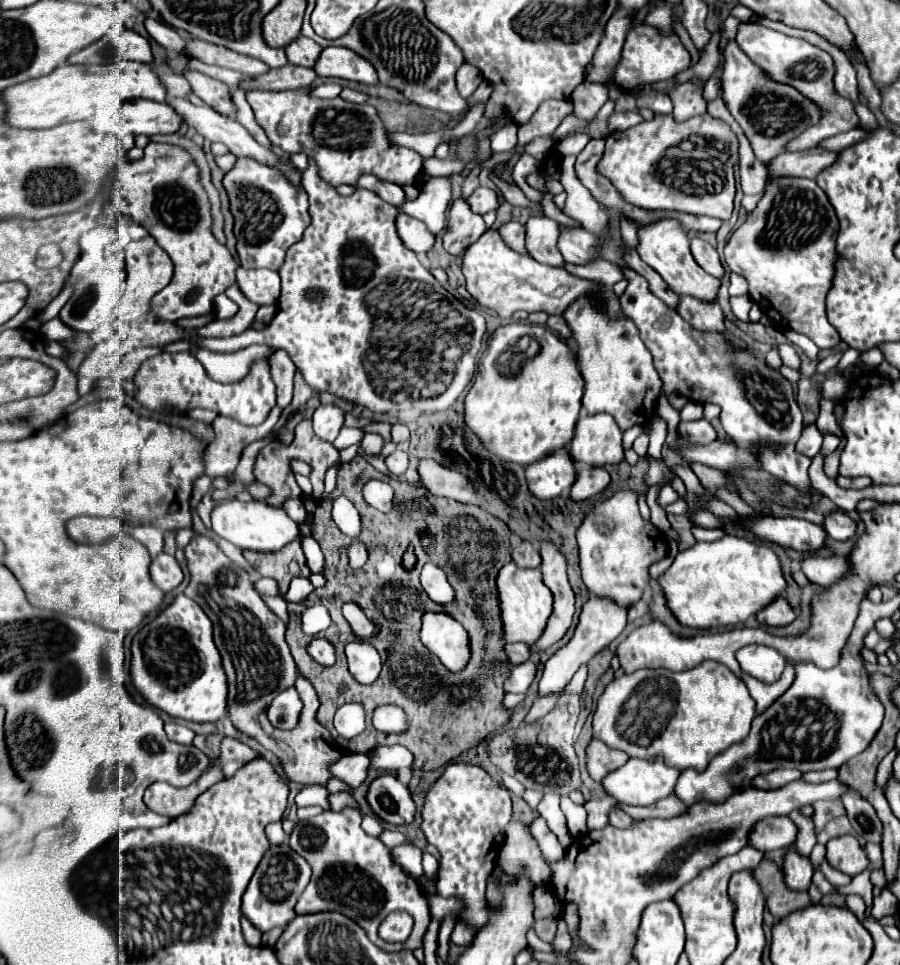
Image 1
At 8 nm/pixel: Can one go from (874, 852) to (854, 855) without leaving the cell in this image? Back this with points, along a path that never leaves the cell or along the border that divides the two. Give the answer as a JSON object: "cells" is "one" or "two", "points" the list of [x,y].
{"cells":"two","points":[[864,845],[864,850],[866,851],[866,855],[868,857],[868,860],[870,861],[870,866]]}

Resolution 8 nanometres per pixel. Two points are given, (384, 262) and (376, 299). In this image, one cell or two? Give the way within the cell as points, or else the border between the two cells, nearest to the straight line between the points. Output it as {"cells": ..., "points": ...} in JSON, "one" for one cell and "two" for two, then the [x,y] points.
{"cells":"one","points":[[390,279]]}

